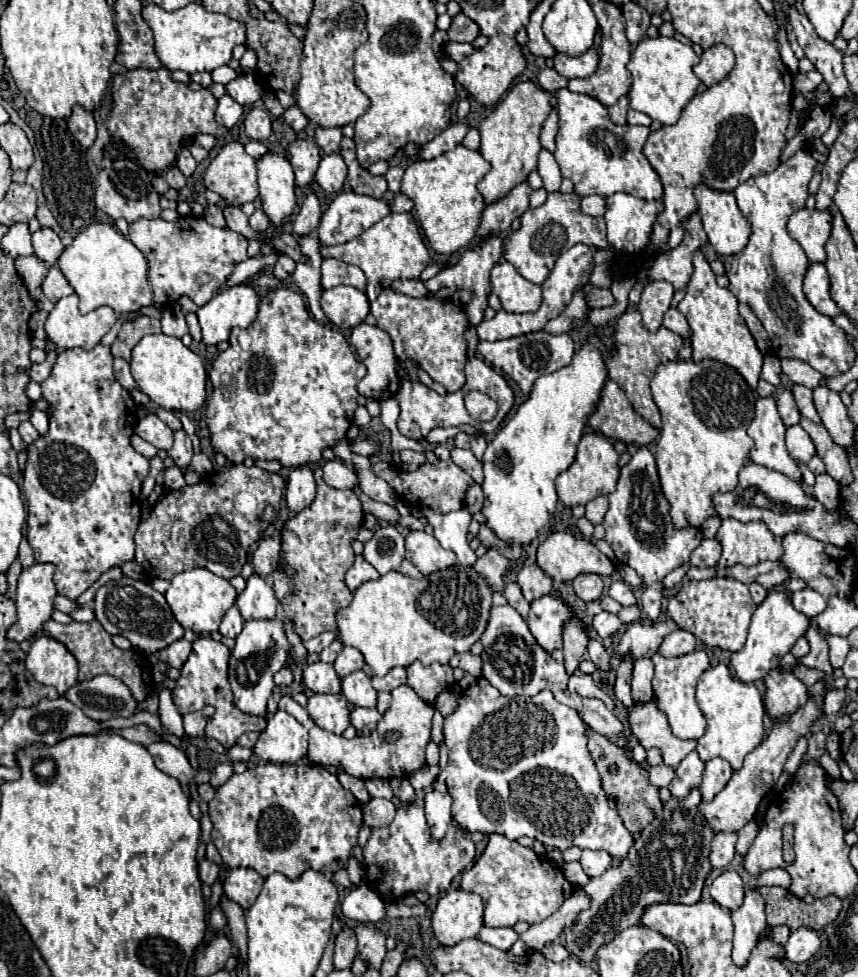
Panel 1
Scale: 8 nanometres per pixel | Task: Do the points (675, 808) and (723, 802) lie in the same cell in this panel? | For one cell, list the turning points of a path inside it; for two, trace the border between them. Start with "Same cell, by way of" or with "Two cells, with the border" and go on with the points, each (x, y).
Two cells, with the border (703, 800), (696, 809), (699, 811), (699, 814), (703, 815), (703, 818), (705, 818), (715, 834)

